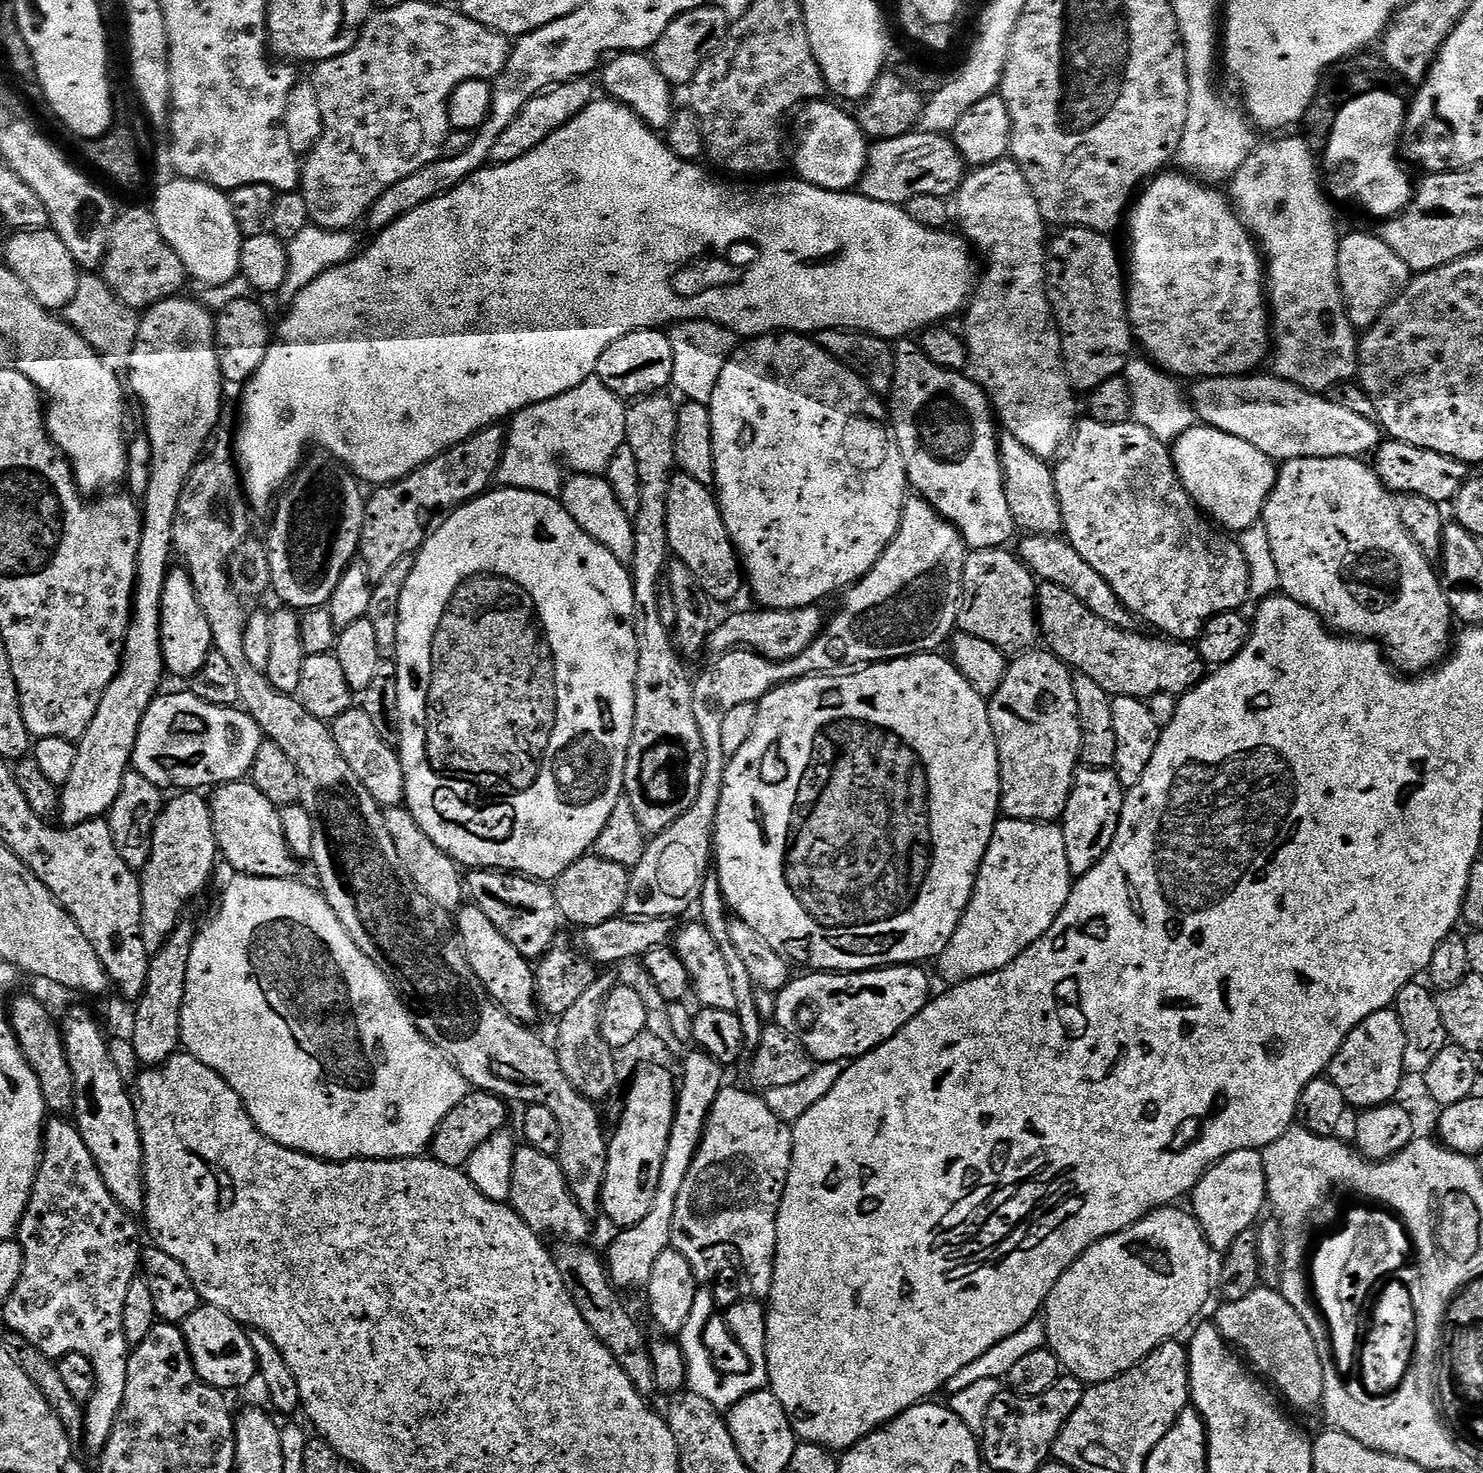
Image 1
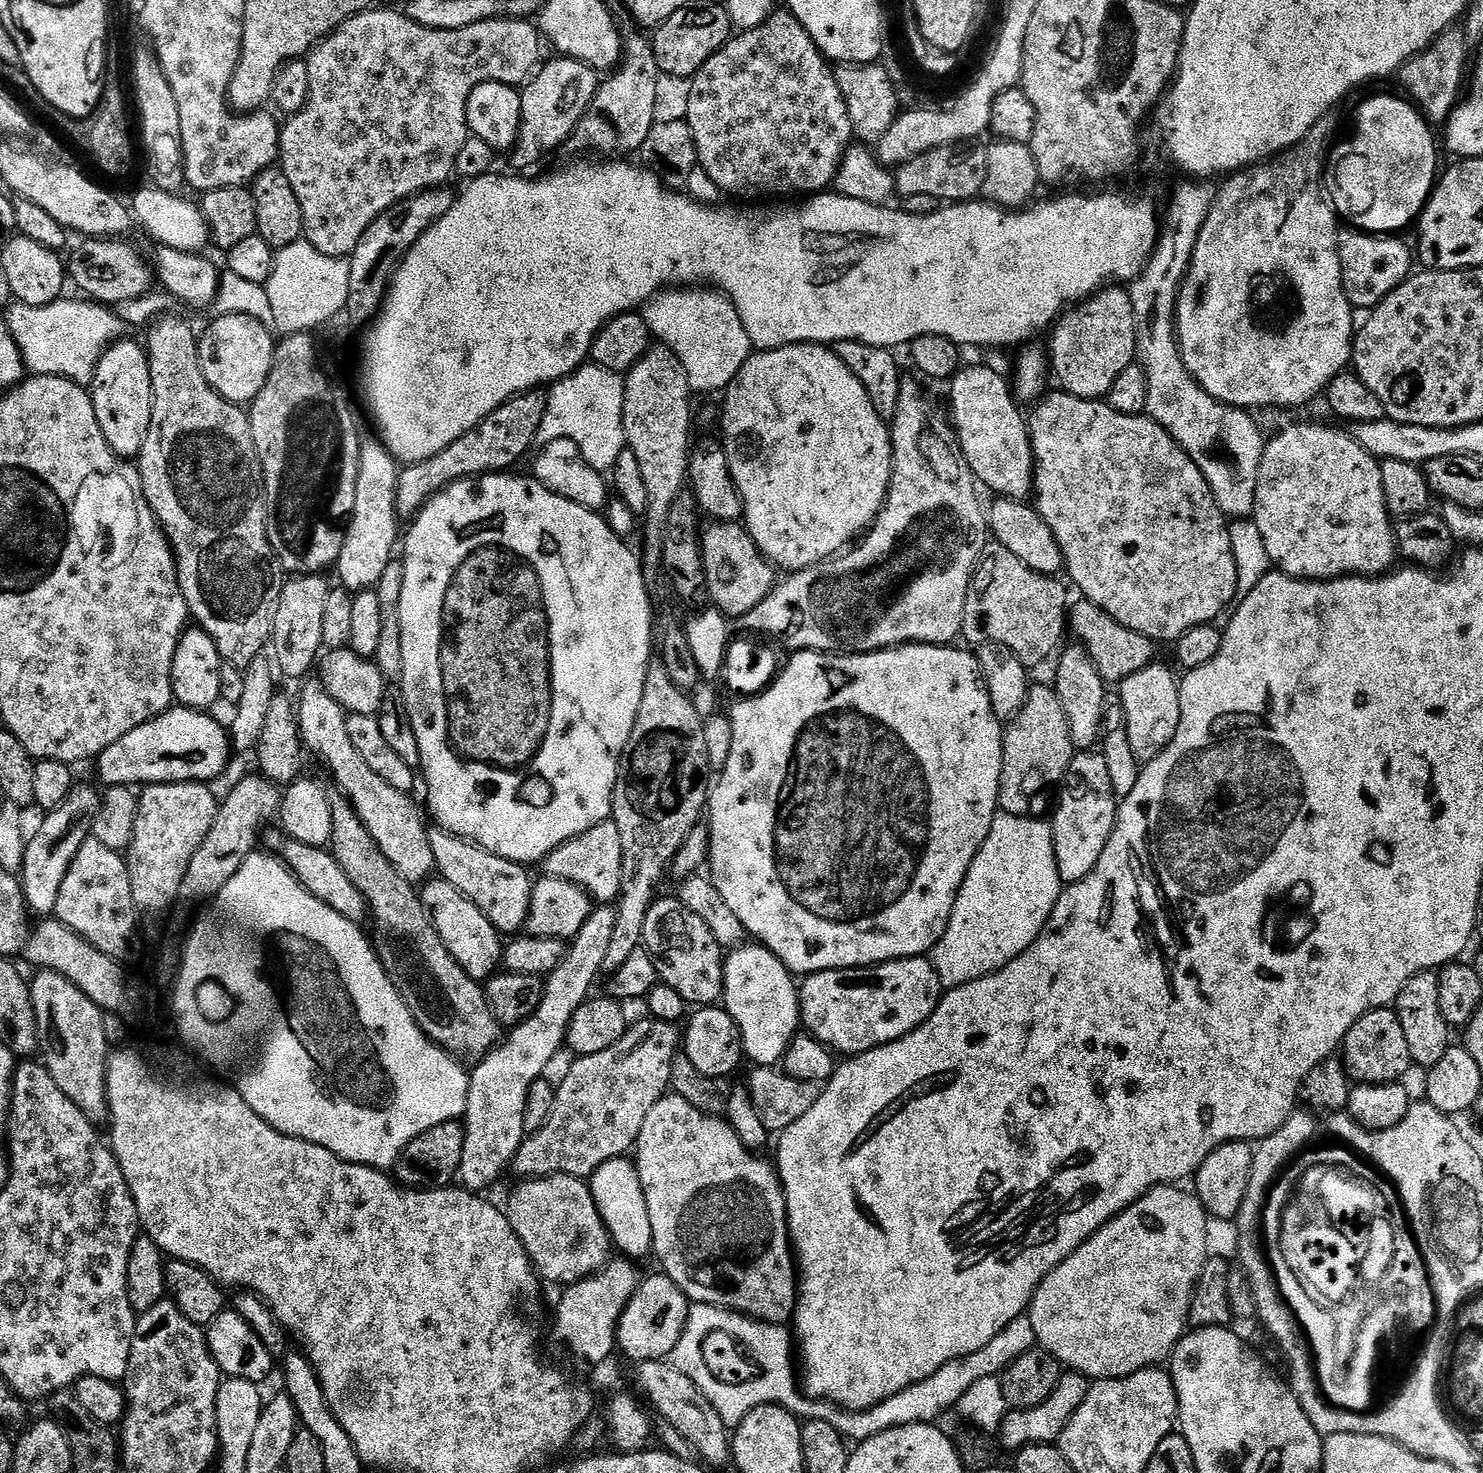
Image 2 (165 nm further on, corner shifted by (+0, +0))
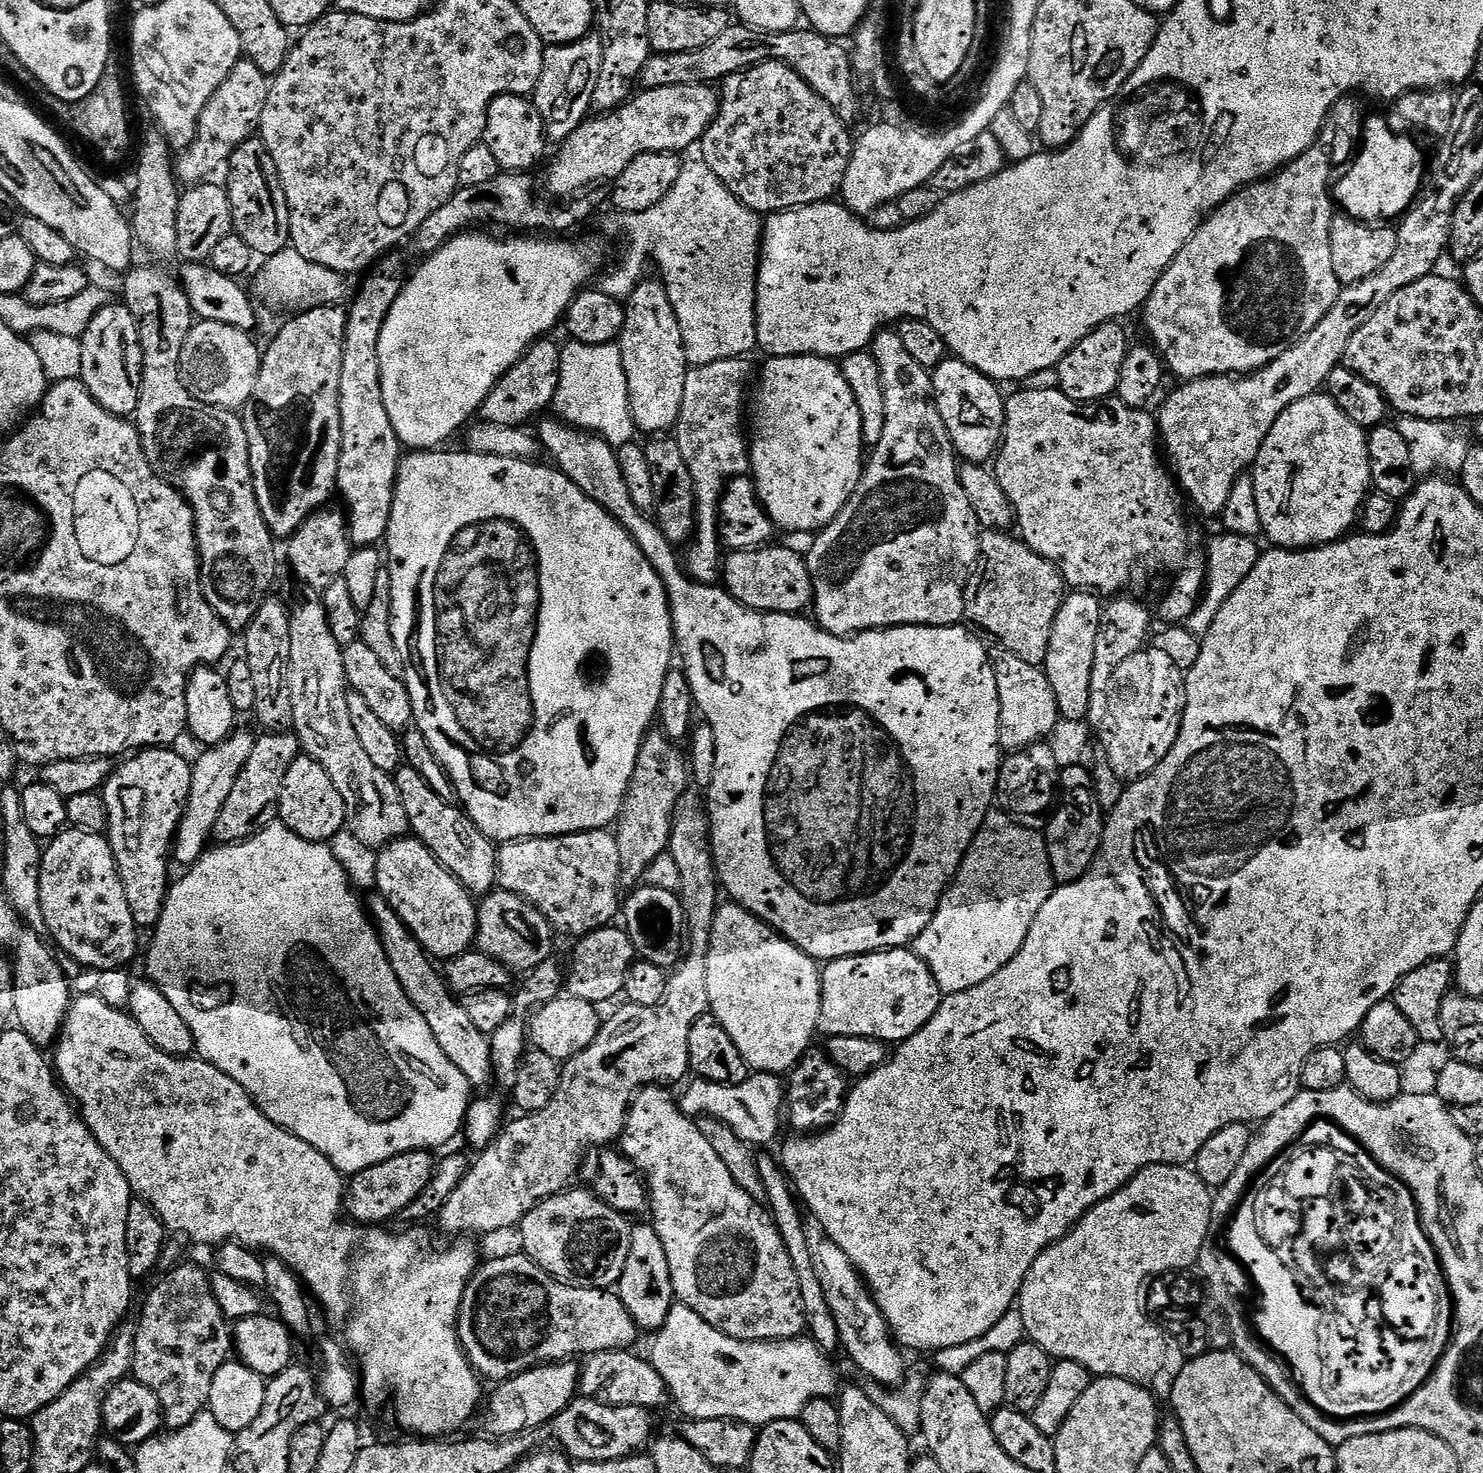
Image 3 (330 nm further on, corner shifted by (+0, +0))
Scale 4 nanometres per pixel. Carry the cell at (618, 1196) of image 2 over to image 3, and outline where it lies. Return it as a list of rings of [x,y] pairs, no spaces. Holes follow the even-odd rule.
[[[644,1224],[632,1228],[630,1254],[626,1254],[626,1270],[622,1270],[618,1295],[628,1313],[634,1318],[637,1329],[644,1331],[645,1328],[652,1334],[666,1322],[674,1303],[674,1293],[670,1282],[670,1262],[666,1262],[662,1238],[658,1238],[655,1228]]]

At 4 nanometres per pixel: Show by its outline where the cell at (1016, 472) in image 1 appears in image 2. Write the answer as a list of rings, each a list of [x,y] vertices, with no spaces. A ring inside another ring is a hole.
[[[968,366],[961,367],[960,371],[952,377],[950,381],[950,387],[952,389],[948,392],[948,400],[952,403],[952,412],[950,411],[950,423],[953,428],[956,429],[956,437],[960,439],[960,445],[964,451],[964,457],[966,462],[970,466],[973,476],[976,477],[977,481],[981,485],[984,484],[989,488],[990,491],[996,492],[997,497],[1003,498],[1005,500],[1023,500],[1027,501],[1029,497],[1033,495],[1034,485],[1036,483],[1036,459],[1032,453],[1032,436],[1028,433],[1028,420],[1026,419],[1025,413],[1024,416],[1020,413],[1021,405],[1018,403],[1013,389],[1010,387],[1009,381],[1008,384],[995,372],[992,368],[968,368]]]

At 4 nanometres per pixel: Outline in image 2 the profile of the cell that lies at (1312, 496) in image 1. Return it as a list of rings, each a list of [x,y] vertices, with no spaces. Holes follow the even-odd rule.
[[[1292,424],[1284,428],[1276,437],[1269,439],[1264,445],[1260,480],[1256,484],[1256,511],[1254,519],[1258,530],[1262,530],[1262,538],[1266,538],[1266,551],[1270,553],[1273,565],[1285,572],[1293,580],[1336,580],[1340,576],[1382,576],[1397,563],[1398,545],[1394,531],[1393,517],[1388,515],[1388,507],[1382,494],[1381,461],[1371,456],[1347,431],[1331,428],[1328,424]]]

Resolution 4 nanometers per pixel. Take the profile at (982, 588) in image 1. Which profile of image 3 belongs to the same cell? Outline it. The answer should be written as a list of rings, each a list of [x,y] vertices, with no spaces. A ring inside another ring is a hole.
[[[988,530],[981,535],[978,567],[964,594],[964,620],[973,629],[981,628],[976,630],[985,637],[993,636],[1004,647],[1003,651],[1007,655],[1017,656],[1022,658],[1022,662],[1040,666],[1050,650],[1050,634],[1054,630],[1054,618],[1058,618],[1058,610],[1064,604],[1066,585],[1060,577],[1060,571],[1049,560],[1030,550],[1015,535],[1008,535],[1012,534],[1004,530]]]

